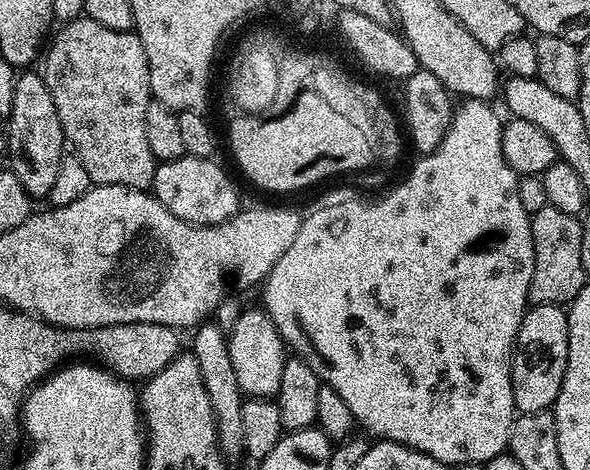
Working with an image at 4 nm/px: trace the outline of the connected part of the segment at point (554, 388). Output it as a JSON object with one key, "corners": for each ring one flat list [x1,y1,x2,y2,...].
{"corners":[[535,304,527,307,520,322,518,337,514,343,514,359,510,361,514,406,519,413,545,412,553,409,564,382,564,370,568,366,568,318,567,309,561,304]]}

